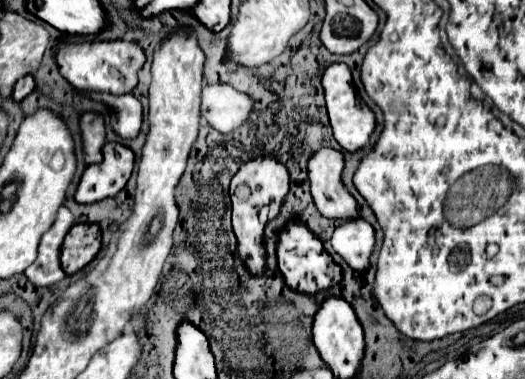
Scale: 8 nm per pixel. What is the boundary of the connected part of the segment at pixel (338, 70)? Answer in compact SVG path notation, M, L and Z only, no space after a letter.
M334 63L324 71L322 77L322 87L326 95L326 107L328 107L328 117L330 125L334 131L334 139L342 145L346 151L358 151L364 149L370 143L370 137L376 129L376 115L374 111L356 99L356 89L352 85L352 71L346 63Z

